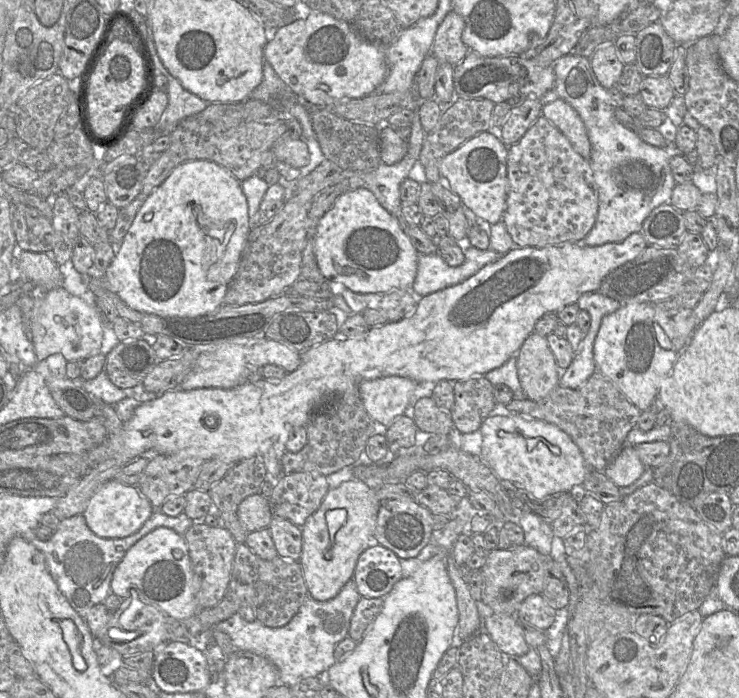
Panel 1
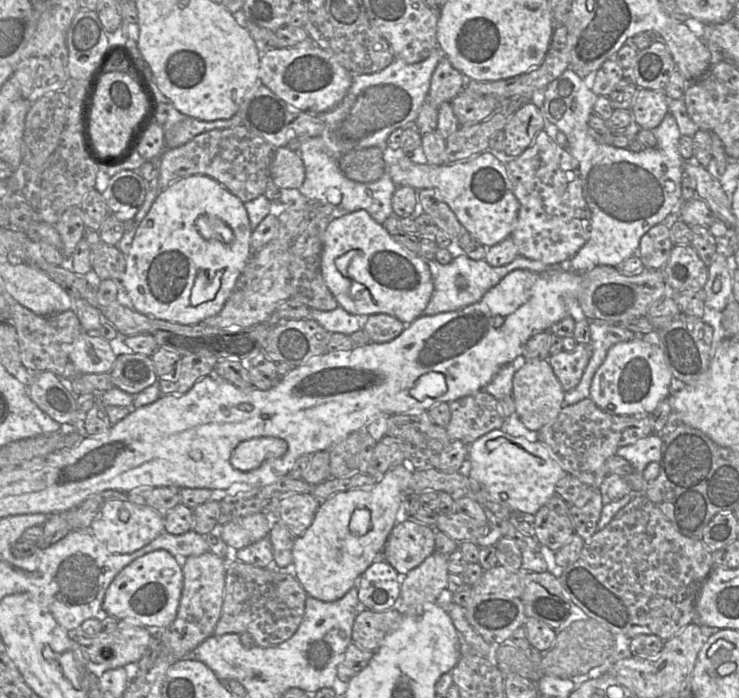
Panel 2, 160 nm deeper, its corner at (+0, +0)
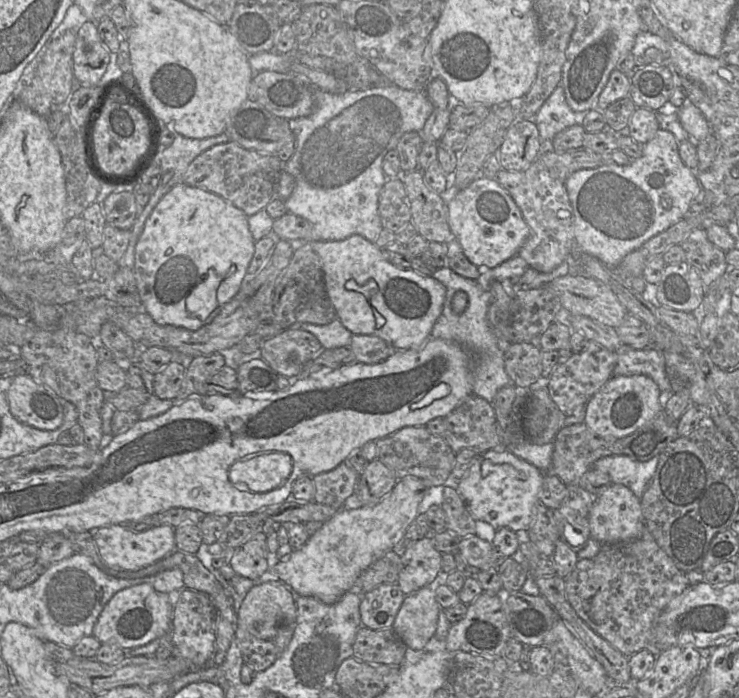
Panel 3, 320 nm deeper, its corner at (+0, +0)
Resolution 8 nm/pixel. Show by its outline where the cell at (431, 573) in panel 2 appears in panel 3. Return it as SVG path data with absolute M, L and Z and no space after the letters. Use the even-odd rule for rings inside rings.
M428 585L406 595L395 617L392 629L408 649L421 650L435 636L441 610L435 589Z

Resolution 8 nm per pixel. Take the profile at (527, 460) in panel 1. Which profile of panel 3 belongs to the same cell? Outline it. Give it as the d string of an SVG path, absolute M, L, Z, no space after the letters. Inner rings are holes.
M487 450L475 455L457 491L473 519L490 523L495 531L509 528L513 532L529 530L539 502L545 473L514 455L510 450Z

